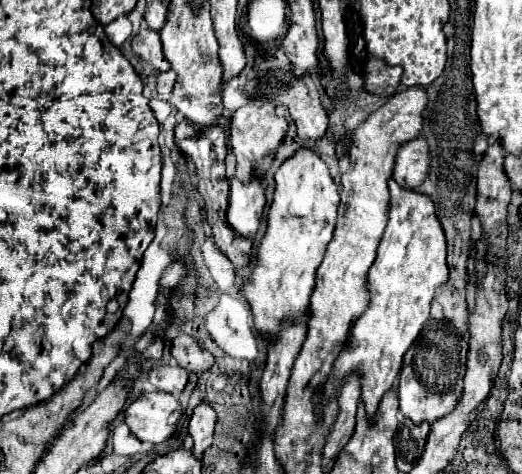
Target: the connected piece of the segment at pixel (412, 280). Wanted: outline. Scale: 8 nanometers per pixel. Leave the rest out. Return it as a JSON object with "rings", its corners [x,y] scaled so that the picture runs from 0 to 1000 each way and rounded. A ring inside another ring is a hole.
{"rings":[[[743,382],[747,395],[747,449],[736,483],[736,500],[724,517],[724,538],[709,563],[709,643],[701,660],[678,677],[670,719],[663,736],[640,762],[640,778],[617,821],[621,850],[648,833],[659,800],[674,787],[690,791],[690,842],[701,859],[709,897],[716,892],[728,842],[755,816],[759,791],[770,778],[770,753],[793,724],[812,681],[824,669],[824,635],[831,610],[858,589],[854,563],[854,504],[847,479],[831,454],[824,416],[797,403],[762,395]]]}

